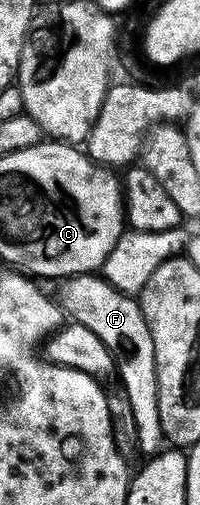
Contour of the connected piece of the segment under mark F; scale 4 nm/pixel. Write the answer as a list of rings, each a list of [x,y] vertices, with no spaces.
[[[97,273],[68,276],[62,280],[63,299],[61,305],[70,318],[79,324],[83,324],[87,329],[91,329],[98,339],[104,343],[106,349],[110,352],[116,376],[122,384],[122,390],[130,403],[130,411],[133,413],[133,419],[137,427],[138,450],[145,455],[156,454],[163,445],[163,430],[160,425],[160,410],[157,409],[157,379],[156,379],[156,361],[153,353],[153,339],[149,332],[148,323],[144,320],[142,304],[130,294],[127,294]]]

